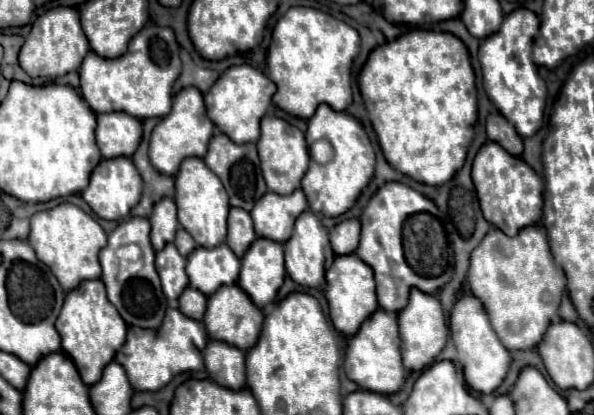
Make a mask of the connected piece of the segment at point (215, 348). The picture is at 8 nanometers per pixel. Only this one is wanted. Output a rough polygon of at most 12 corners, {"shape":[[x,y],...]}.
{"shape":[[209,340],[205,368],[223,388],[245,388],[245,352]]}

